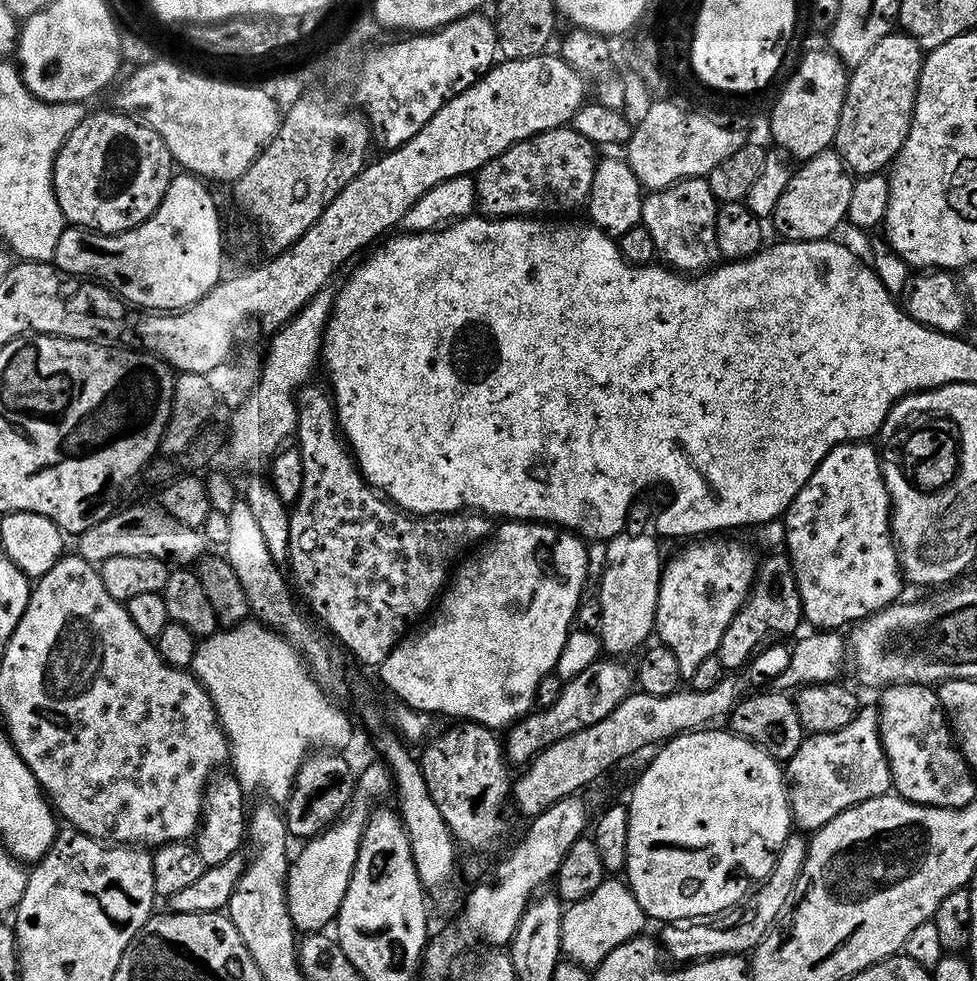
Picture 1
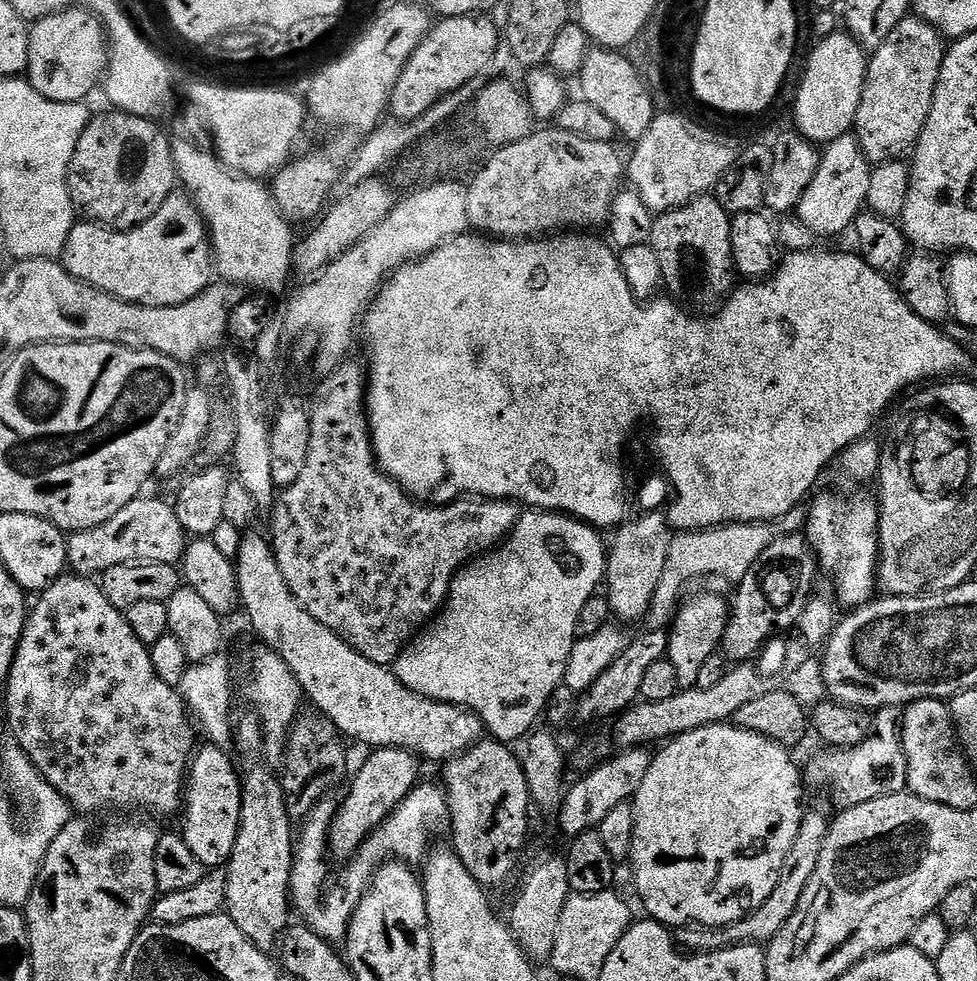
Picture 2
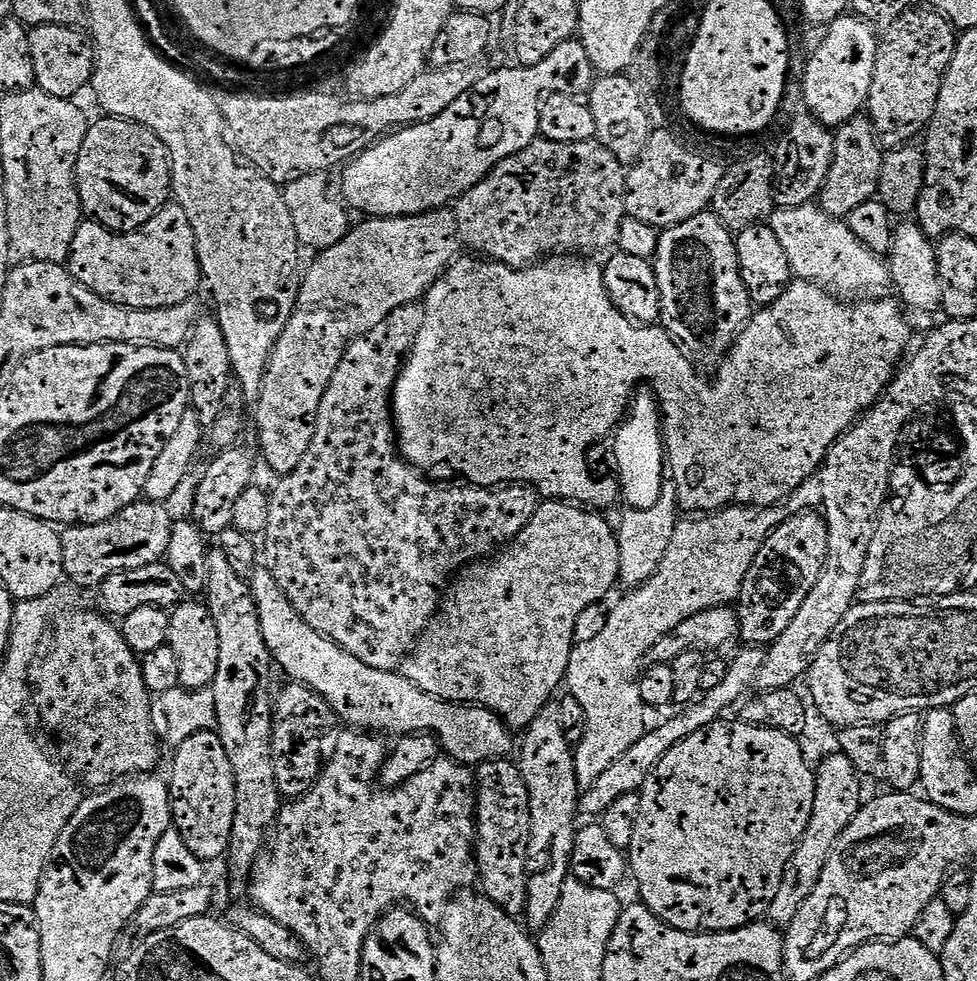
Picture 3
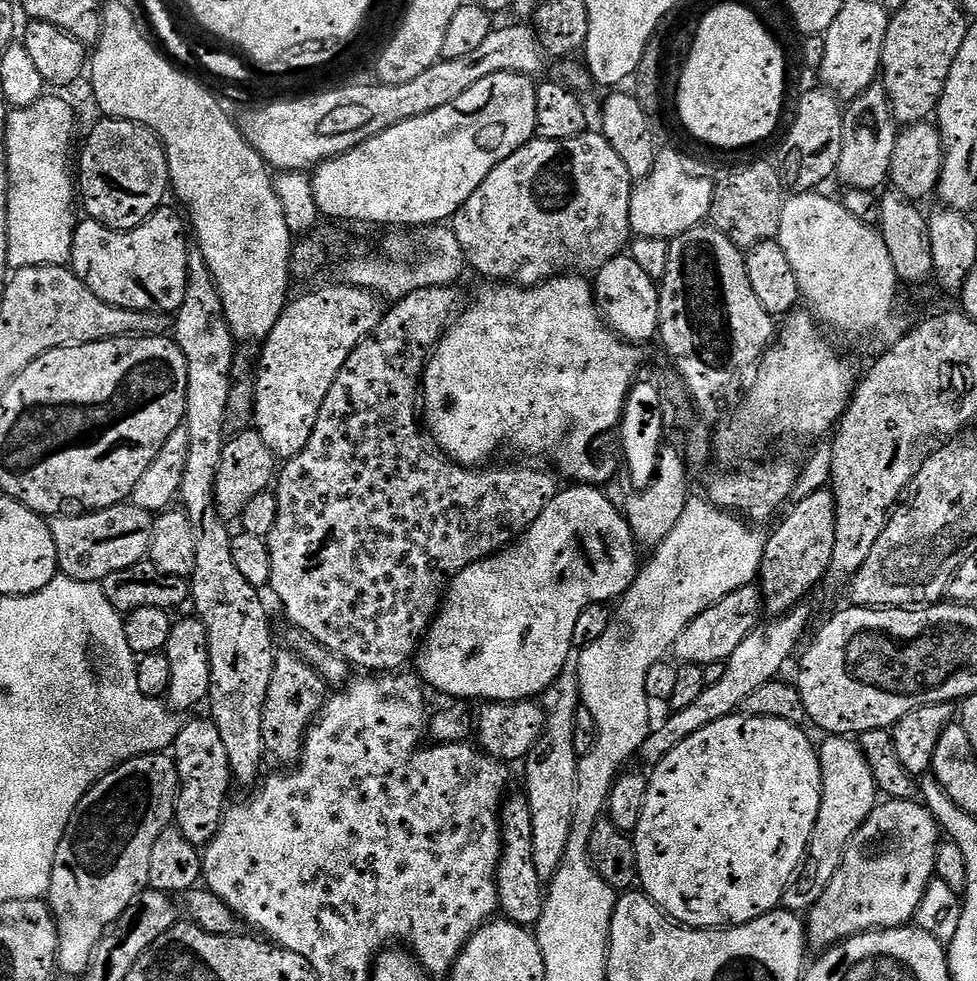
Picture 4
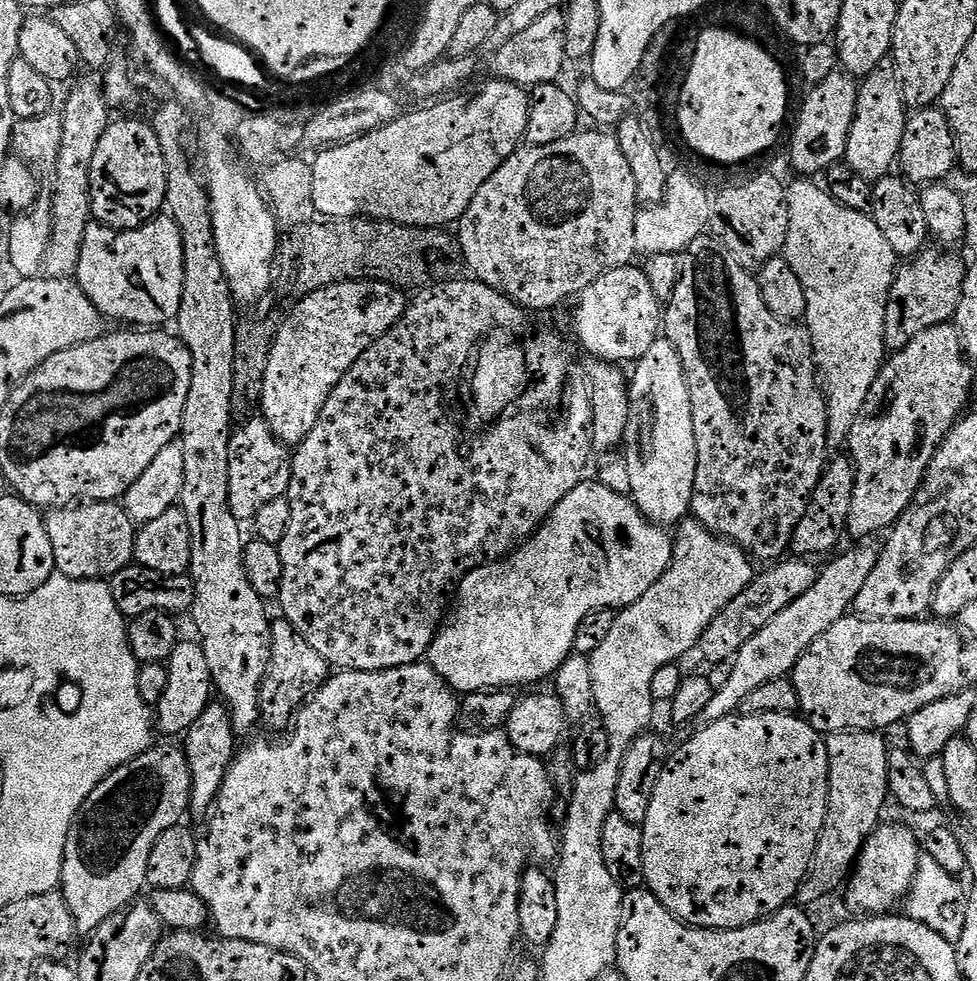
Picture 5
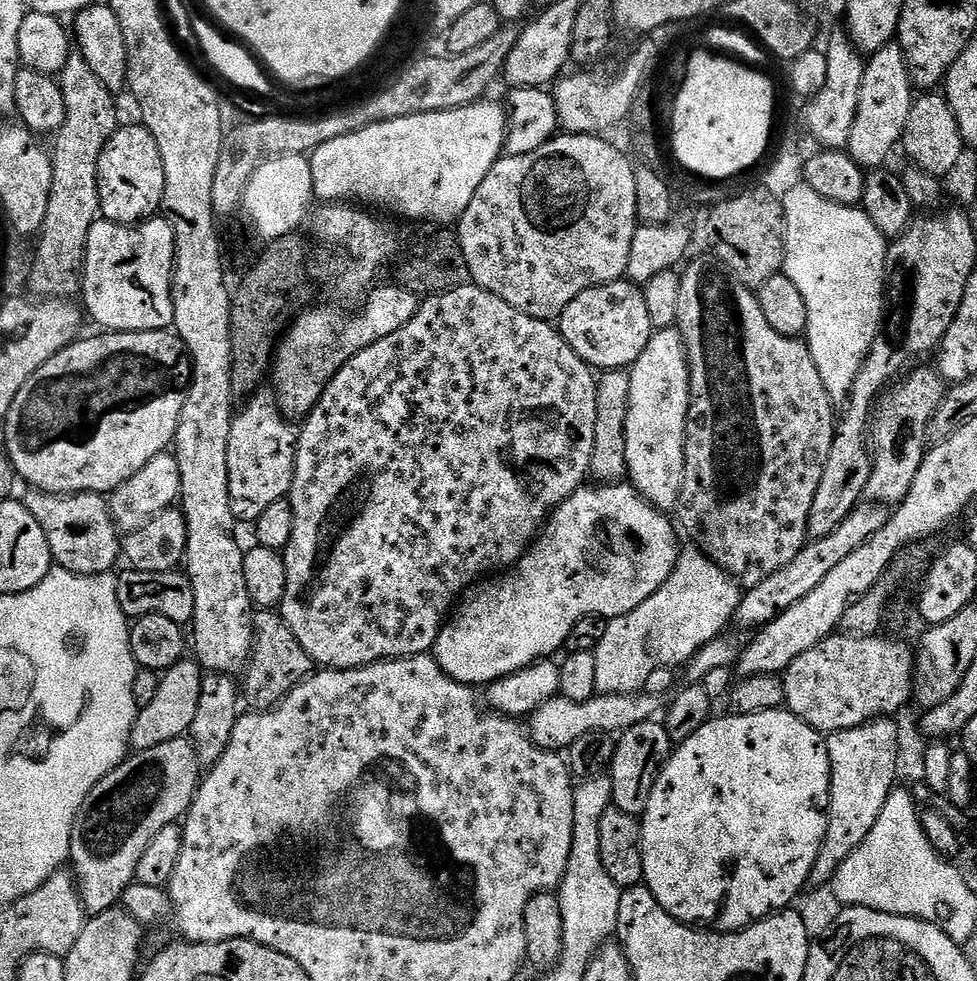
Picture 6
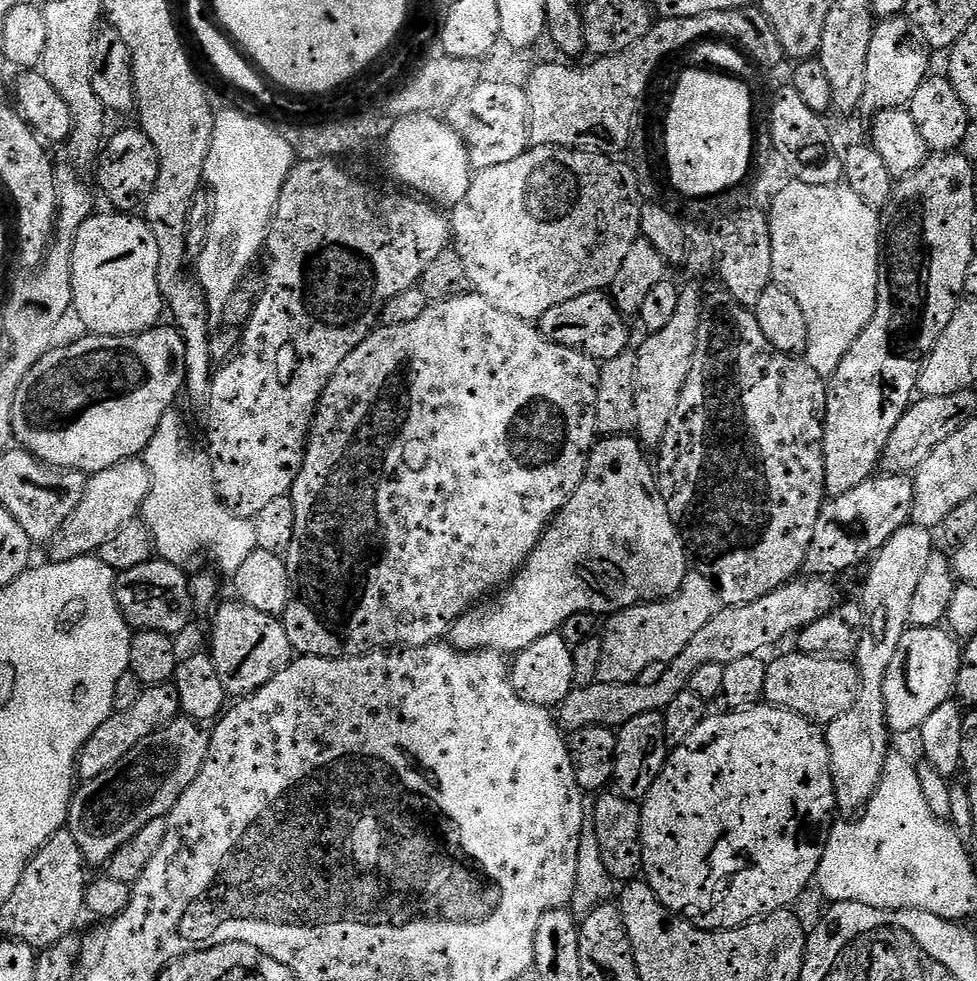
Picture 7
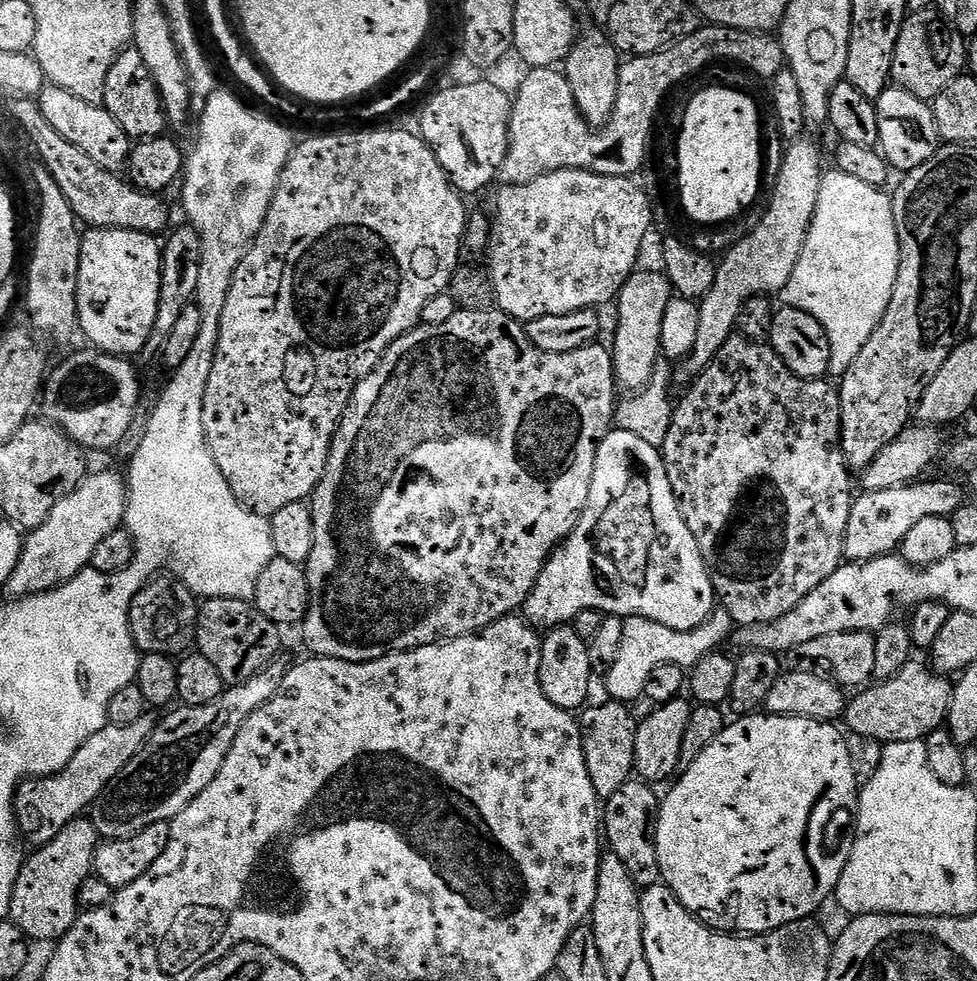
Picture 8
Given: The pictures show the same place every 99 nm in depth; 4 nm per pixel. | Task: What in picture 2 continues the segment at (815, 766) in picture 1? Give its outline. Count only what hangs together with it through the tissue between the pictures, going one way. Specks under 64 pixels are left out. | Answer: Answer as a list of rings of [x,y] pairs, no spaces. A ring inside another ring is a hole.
[[[881,708],[875,713],[870,735],[853,748],[828,750],[816,764],[816,780],[832,787],[831,795],[845,805],[861,804],[903,789],[908,782],[908,767],[900,742],[896,708]]]

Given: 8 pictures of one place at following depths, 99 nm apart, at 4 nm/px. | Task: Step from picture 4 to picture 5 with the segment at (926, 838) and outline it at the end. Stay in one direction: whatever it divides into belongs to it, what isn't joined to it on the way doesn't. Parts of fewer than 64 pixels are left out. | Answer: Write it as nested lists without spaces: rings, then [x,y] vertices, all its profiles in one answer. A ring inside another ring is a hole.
[[[881,823],[880,827],[872,833],[864,842],[864,848],[856,859],[856,866],[850,873],[850,879],[847,881],[848,904],[853,908],[856,914],[888,914],[893,911],[892,908],[901,903],[907,897],[908,891],[912,889],[912,880],[916,877],[916,868],[920,865],[922,855],[922,844],[916,836],[904,824]]]

